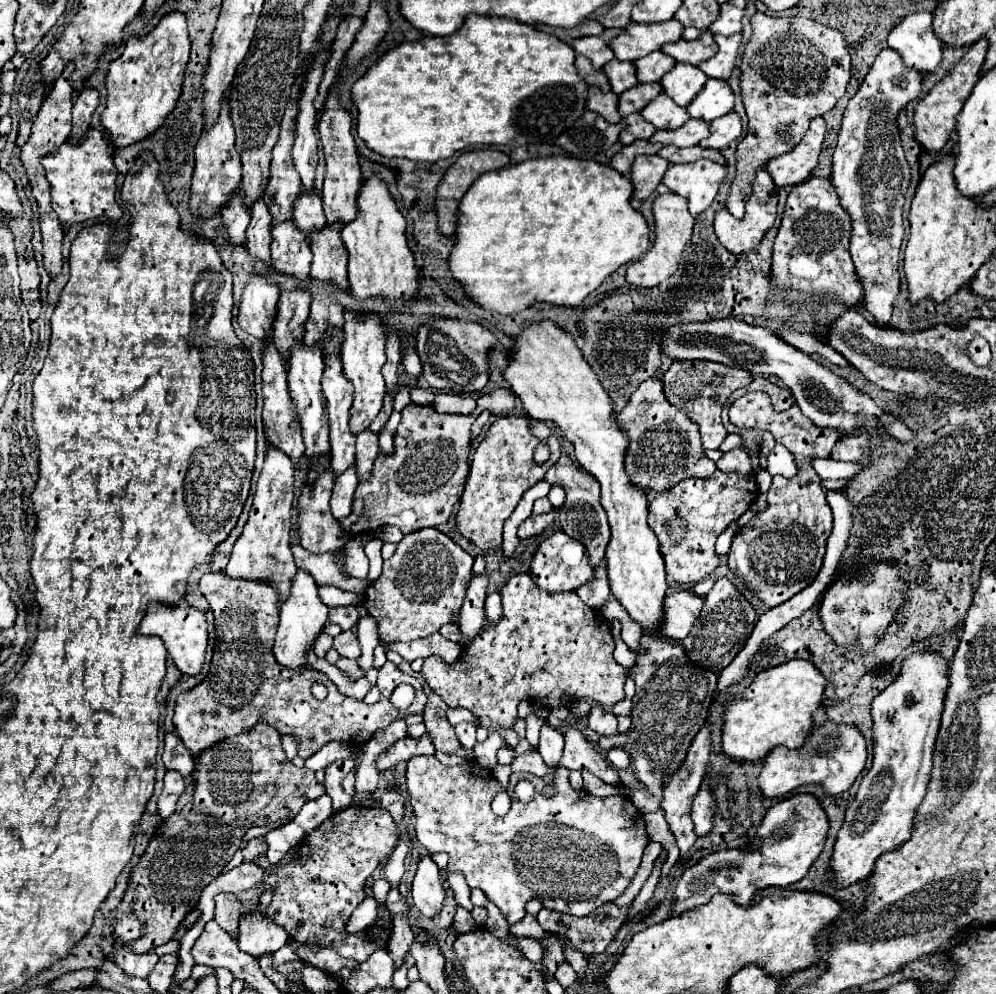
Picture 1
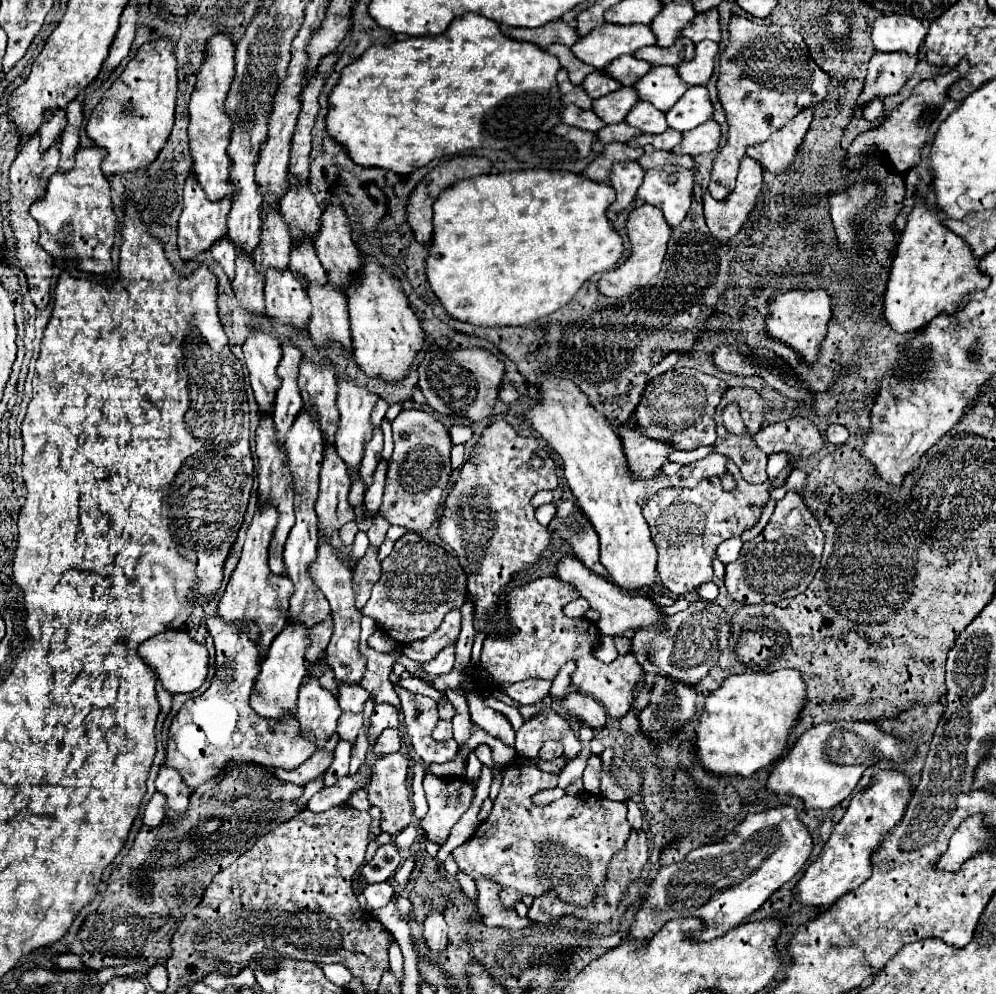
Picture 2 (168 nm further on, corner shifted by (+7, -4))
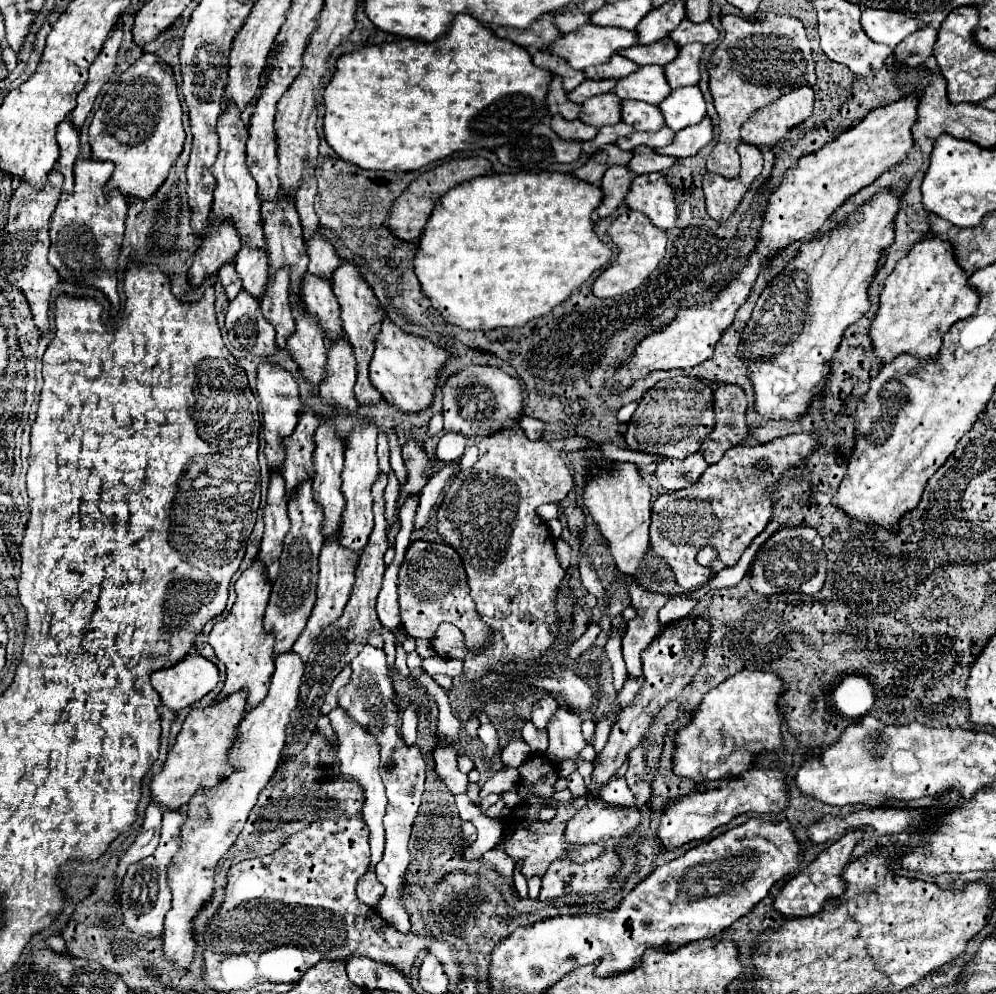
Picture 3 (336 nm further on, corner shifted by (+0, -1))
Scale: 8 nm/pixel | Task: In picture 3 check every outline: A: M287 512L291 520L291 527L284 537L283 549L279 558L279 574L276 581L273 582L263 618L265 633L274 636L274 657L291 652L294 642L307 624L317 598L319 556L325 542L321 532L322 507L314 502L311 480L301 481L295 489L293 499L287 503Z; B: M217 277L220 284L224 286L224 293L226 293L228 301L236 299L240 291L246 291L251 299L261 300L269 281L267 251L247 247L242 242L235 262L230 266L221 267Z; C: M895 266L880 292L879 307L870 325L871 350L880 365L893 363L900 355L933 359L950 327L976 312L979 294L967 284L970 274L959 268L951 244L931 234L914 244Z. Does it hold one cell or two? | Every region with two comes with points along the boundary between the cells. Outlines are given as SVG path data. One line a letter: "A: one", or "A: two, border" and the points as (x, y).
A: one
B: two, border (233, 262), (235, 273), (241, 282), (243, 290)
C: one

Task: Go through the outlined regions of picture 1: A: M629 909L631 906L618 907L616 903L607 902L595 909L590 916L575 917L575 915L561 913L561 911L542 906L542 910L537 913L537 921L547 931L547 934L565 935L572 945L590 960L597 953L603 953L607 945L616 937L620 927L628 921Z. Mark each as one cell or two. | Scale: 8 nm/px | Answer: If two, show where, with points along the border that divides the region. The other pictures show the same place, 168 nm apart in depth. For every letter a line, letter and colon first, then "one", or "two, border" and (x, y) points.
A: one

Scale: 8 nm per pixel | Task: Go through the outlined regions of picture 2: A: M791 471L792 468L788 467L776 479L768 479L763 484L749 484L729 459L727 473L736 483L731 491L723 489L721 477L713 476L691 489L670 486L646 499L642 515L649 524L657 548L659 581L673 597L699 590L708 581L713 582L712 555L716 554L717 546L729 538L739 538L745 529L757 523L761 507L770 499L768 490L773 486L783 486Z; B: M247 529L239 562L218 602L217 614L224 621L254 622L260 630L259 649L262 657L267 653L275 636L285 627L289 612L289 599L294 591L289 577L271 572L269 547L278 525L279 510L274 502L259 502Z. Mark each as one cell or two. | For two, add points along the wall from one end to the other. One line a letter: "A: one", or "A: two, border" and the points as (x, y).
A: one
B: one

